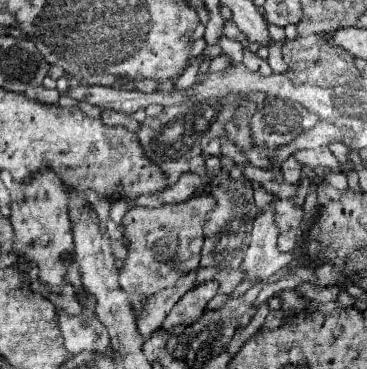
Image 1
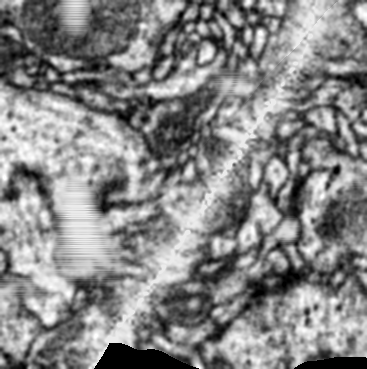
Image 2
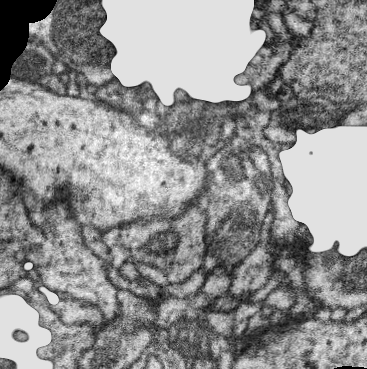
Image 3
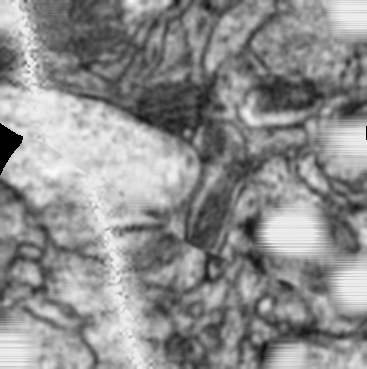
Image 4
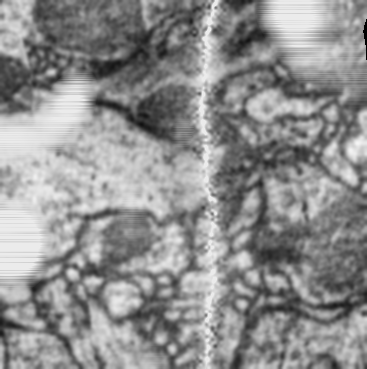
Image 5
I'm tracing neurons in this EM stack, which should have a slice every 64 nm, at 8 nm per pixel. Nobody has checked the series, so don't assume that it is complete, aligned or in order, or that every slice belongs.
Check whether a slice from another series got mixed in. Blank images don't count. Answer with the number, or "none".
none

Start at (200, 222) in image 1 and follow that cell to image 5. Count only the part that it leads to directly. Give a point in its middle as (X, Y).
(130, 245)

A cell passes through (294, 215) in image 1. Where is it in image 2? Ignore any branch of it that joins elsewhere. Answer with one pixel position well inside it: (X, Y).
(275, 173)

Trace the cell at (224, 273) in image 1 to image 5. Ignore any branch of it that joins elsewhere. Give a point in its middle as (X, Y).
(196, 282)

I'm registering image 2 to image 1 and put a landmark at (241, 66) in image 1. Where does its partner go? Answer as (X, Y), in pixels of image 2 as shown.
(225, 60)

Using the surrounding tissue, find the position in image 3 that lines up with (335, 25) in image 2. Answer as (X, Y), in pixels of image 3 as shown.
(348, 64)

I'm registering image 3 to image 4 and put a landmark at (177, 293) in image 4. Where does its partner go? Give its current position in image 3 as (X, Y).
(174, 282)

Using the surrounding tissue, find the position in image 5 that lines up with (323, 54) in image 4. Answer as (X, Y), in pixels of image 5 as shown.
(334, 48)

